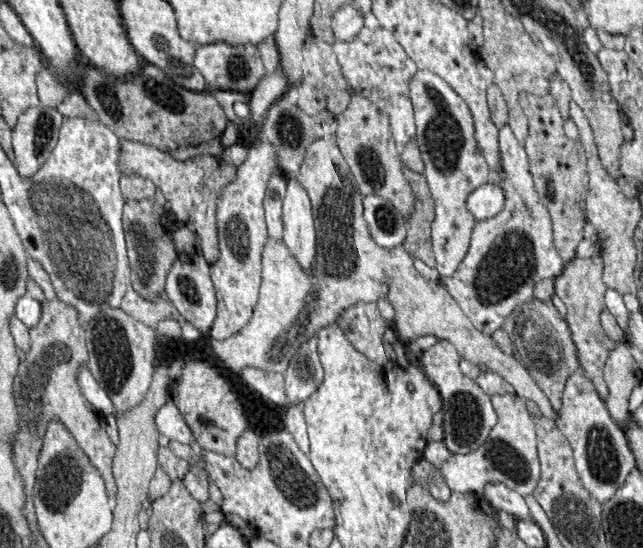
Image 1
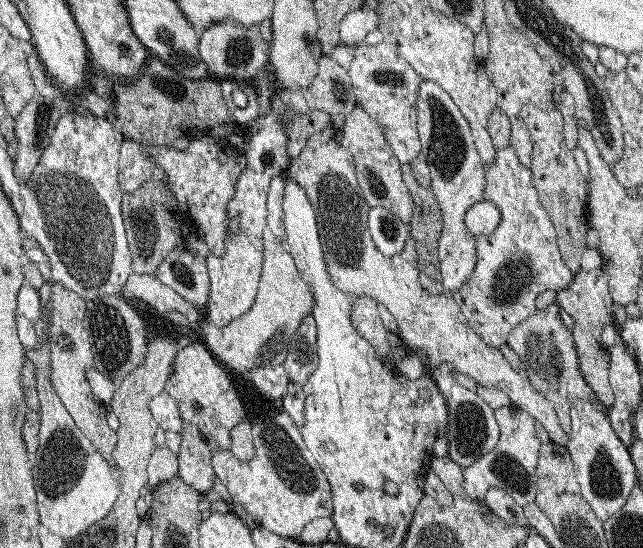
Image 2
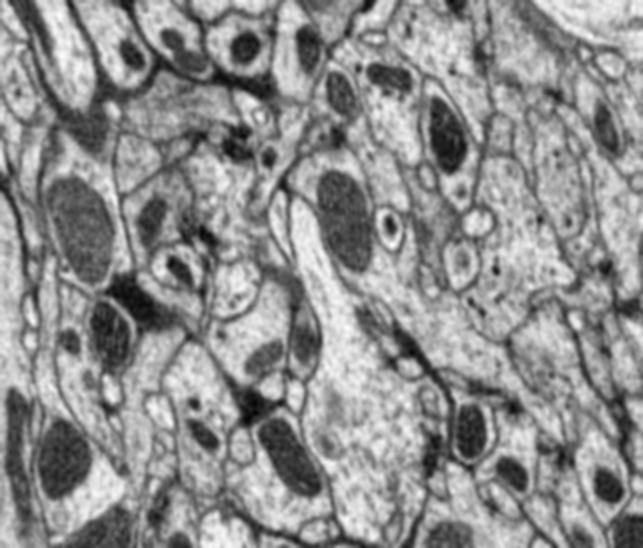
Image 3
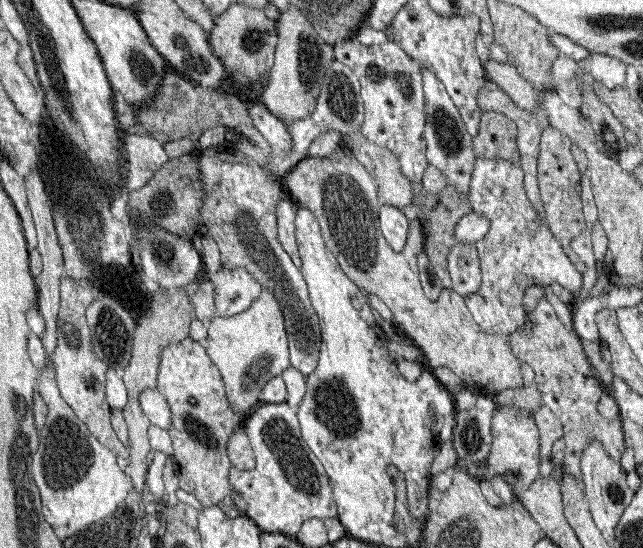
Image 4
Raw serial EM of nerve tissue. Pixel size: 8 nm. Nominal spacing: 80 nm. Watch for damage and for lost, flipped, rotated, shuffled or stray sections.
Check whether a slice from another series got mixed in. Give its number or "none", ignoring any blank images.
none

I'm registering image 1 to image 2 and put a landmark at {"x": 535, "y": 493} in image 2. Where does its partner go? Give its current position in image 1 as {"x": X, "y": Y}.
{"x": 532, "y": 481}

